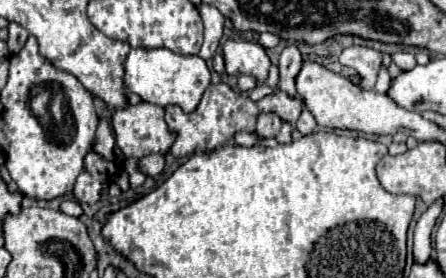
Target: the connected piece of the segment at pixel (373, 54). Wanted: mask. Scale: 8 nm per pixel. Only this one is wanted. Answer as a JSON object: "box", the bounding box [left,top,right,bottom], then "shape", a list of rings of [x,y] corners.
{"box":[340,46,382,90],"shape":[[[352,46],[340,54],[340,64],[354,68],[356,74],[360,76],[360,86],[366,90],[372,90],[382,66],[382,54],[372,48]]]}

